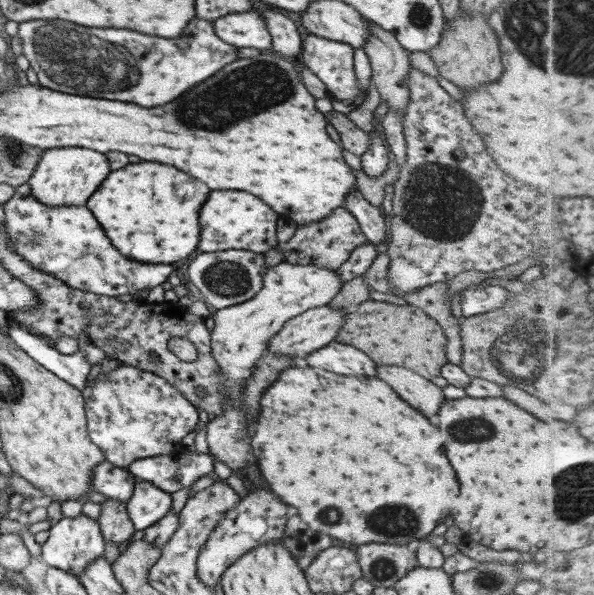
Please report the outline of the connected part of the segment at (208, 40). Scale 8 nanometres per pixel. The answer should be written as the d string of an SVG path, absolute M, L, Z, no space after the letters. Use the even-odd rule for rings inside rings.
M197 18L191 20L187 30L179 38L157 38L133 30L85 28L85 26L75 26L73 22L49 22L49 20L19 23L18 35L23 47L23 56L29 60L30 67L37 74L39 85L65 94L135 102L145 108L161 106L175 100L185 90L207 80L219 72L220 68L237 60L237 53L239 53L237 47L219 39L215 34L213 21L197 20Z

